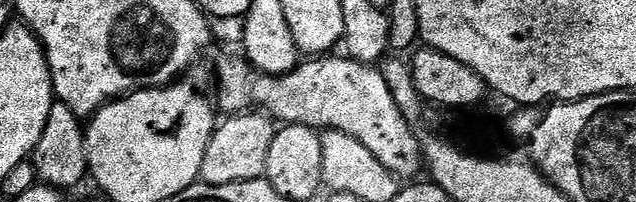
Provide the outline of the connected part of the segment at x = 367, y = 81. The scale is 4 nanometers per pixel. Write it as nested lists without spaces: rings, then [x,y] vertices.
[[[327,54],[322,58],[311,58],[306,62],[301,62],[299,65],[292,70],[292,72],[287,72],[284,76],[270,76],[265,72],[257,72],[250,64],[247,63],[246,59],[239,58],[239,60],[227,60],[219,68],[219,104],[218,107],[224,108],[224,113],[227,114],[238,114],[240,112],[245,112],[254,109],[258,106],[262,111],[266,112],[268,116],[274,118],[276,121],[282,122],[284,125],[289,124],[303,124],[306,128],[314,128],[316,130],[336,130],[338,132],[344,132],[349,134],[353,138],[357,138],[357,142],[361,142],[361,146],[365,146],[367,150],[372,152],[372,154],[377,158],[383,166],[385,166],[393,175],[397,178],[404,178],[403,176],[411,176],[407,178],[415,178],[415,176],[425,164],[425,157],[423,155],[423,144],[421,140],[415,137],[415,132],[411,129],[412,121],[407,117],[407,115],[402,112],[397,106],[397,102],[393,98],[391,93],[391,86],[387,83],[387,77],[383,72],[379,73],[378,67],[361,64],[358,60],[353,60],[348,58],[346,55],[340,54],[340,56],[335,56],[336,54]]]

